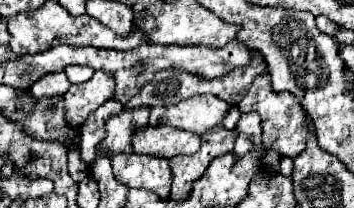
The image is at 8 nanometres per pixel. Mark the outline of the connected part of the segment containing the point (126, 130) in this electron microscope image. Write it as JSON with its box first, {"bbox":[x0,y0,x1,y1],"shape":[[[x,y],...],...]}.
{"bbox":[100,106,150,152],"shape":[[[122,106],[122,110],[106,120],[106,138],[100,144],[100,152],[132,152],[132,132],[134,128],[142,128],[148,124],[150,108],[128,108]]]}

